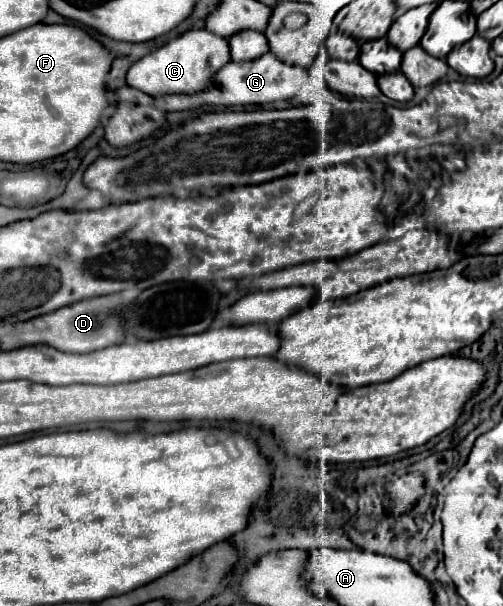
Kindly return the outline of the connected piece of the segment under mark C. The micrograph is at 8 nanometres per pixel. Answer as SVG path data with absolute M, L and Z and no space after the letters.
M192 29L150 55L138 59L126 75L126 83L148 95L172 95L172 93L196 93L202 91L210 77L230 61L228 39L216 37L206 29Z

